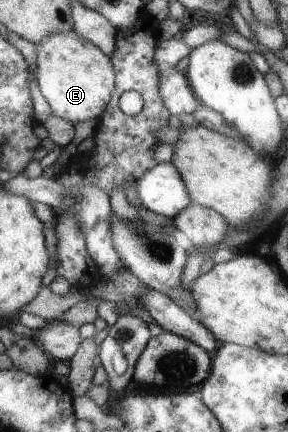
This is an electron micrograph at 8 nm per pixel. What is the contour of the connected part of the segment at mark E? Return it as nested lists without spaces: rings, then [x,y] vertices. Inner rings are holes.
[[[75,30],[53,33],[37,47],[37,85],[52,109],[52,114],[72,123],[103,119],[110,105],[117,75],[112,58],[94,42],[81,38]]]

